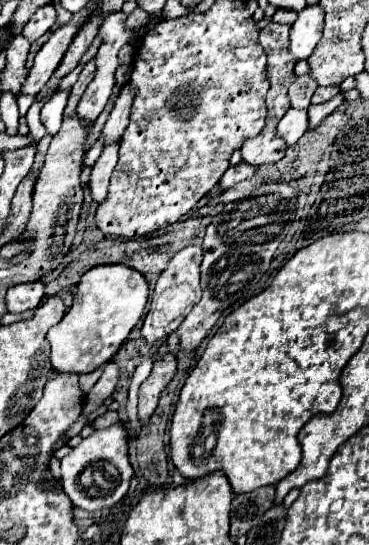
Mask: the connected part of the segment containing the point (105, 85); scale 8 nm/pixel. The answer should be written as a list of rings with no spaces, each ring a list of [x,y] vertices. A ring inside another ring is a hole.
[[[100,59],[96,65],[96,75],[86,87],[80,103],[78,103],[78,115],[84,123],[92,123],[98,119],[98,115],[104,111],[108,97],[114,89],[114,73],[116,73],[116,61],[114,59]]]

